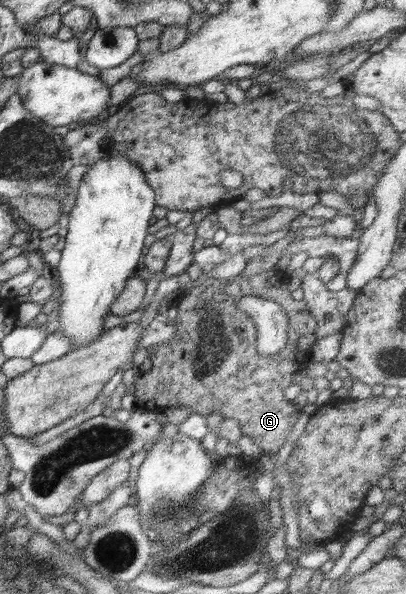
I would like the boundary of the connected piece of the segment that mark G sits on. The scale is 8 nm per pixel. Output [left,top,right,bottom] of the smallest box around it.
[134,269,310,455]

